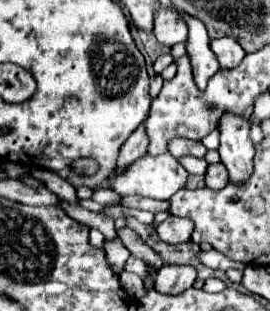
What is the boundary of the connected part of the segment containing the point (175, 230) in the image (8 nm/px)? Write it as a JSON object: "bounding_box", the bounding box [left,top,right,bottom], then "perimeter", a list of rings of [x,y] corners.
{"bounding_box":[157,215,193,243],"perimeter":[[[169,215],[159,227],[157,227],[159,237],[165,243],[187,243],[193,235],[193,221]]]}

